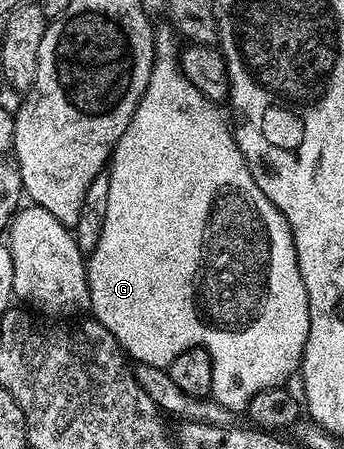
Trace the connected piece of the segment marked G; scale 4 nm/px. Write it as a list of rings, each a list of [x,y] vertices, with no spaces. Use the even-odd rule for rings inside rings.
[[[159,27],[155,31],[154,65],[148,78],[148,86],[136,106],[132,122],[128,122],[128,130],[124,130],[120,142],[114,148],[114,155],[111,156],[108,165],[108,214],[104,218],[98,245],[89,253],[86,270],[86,281],[90,284],[90,312],[93,319],[100,321],[114,335],[123,353],[138,364],[168,366],[174,361],[174,356],[184,350],[208,350],[213,364],[213,399],[238,414],[248,408],[254,395],[285,385],[285,380],[293,372],[295,375],[299,371],[302,350],[306,347],[310,329],[308,294],[304,290],[304,278],[300,278],[296,246],[288,222],[276,205],[266,197],[264,190],[256,186],[256,178],[246,163],[244,154],[238,149],[231,125],[226,125],[225,118],[218,113],[219,105],[209,100],[196,86],[192,86],[192,82],[188,82],[188,78],[182,72],[179,45],[174,45],[175,37],[171,29],[166,28]]]

